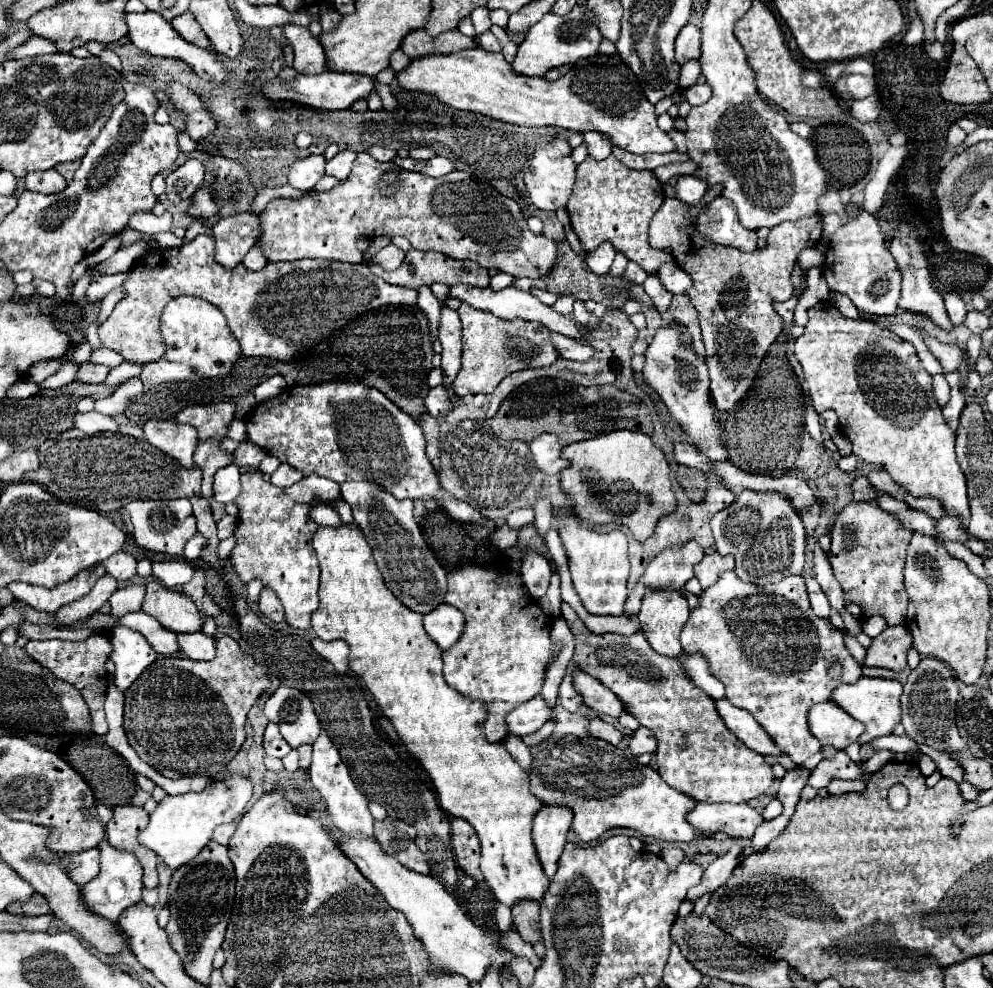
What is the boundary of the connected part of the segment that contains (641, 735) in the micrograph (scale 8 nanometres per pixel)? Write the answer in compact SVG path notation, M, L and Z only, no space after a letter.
M639 728L633 736L631 736L631 740L629 740L629 754L633 756L633 758L637 758L637 756L641 756L641 754L645 754L645 752L655 752L657 750L657 740L655 740L655 736L651 734L651 730L647 730L647 728Z

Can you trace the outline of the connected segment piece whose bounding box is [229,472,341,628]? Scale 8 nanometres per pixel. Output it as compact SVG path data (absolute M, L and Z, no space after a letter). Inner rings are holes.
M243 472L241 486L243 492L235 500L239 506L237 544L229 554L229 562L243 582L259 576L265 586L275 590L285 608L287 624L293 628L309 628L311 614L319 606L319 564L311 548L311 534L317 524L313 520L309 524L311 500L321 498L323 504L339 500L339 486L327 478L303 478L291 488L277 488L265 482L261 472ZM295 556L299 556L299 560Z

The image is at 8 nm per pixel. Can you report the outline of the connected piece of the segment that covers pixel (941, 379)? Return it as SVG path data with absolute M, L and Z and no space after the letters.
M943 374L933 376L933 392L935 392L935 398L939 398L939 406L945 406L945 402L949 400L949 384Z

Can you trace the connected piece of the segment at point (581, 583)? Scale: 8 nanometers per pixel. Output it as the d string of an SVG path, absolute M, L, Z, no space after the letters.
M575 518L557 520L557 530L563 540L569 570L573 578L573 586L591 614L611 614L621 616L627 600L627 578L629 578L629 552L627 552L627 536L621 530L611 530L607 534L599 534L595 530L581 528Z

